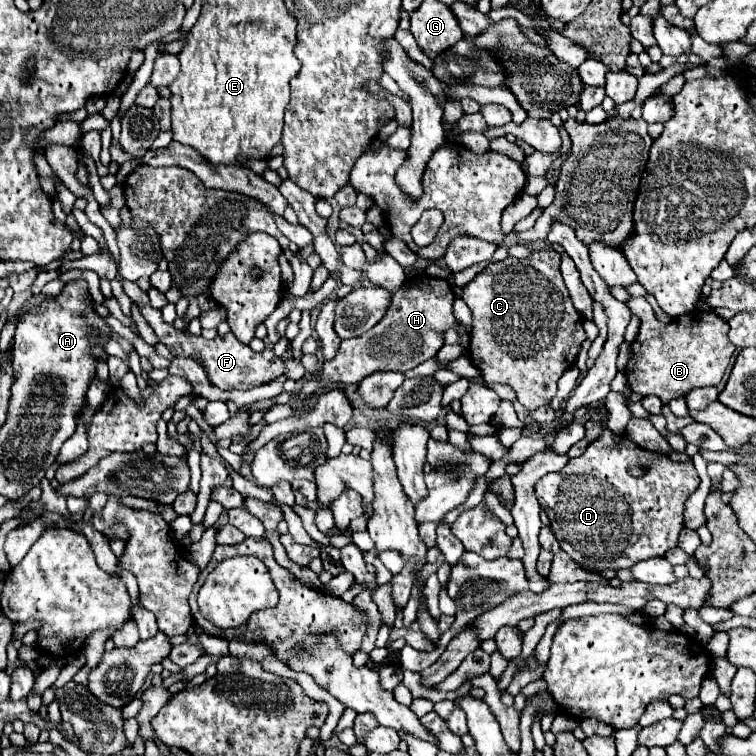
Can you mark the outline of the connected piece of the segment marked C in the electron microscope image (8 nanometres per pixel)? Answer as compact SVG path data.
M540 249L526 259L506 257L504 261L490 263L482 273L462 287L462 299L472 311L468 357L478 367L484 381L510 385L526 409L546 405L556 395L558 379L574 365L580 345L586 339L582 319L570 301L560 273L560 255L554 249Z

